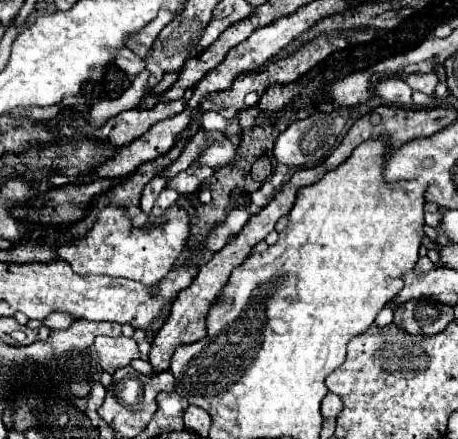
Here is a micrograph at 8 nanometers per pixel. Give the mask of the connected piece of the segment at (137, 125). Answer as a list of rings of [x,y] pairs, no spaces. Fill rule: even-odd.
[[[194,88],[186,90],[186,96],[182,100],[168,100],[158,102],[152,108],[132,108],[124,114],[118,114],[116,118],[110,118],[100,130],[94,132],[94,138],[104,138],[106,142],[116,142],[116,146],[124,146],[146,134],[156,122],[168,120],[178,116],[184,108],[188,98],[192,96]]]

